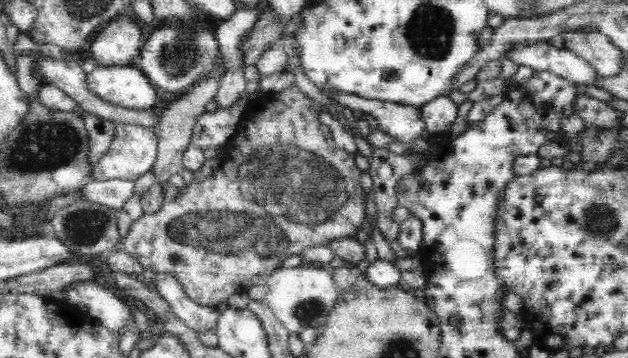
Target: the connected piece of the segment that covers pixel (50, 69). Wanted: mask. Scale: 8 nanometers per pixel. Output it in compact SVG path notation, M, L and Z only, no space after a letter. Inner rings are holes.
M39 57L32 66L32 72L42 83L55 85L63 90L63 92L66 92L74 101L77 101L78 106L86 113L99 116L115 124L120 123L121 125L130 123L154 128L160 122L160 117L154 112L156 110L154 107L149 110L121 109L119 106L108 104L107 101L99 100L97 96L92 96L91 89L87 88L88 73L86 73L77 62L73 62L73 60L54 60L51 58Z

